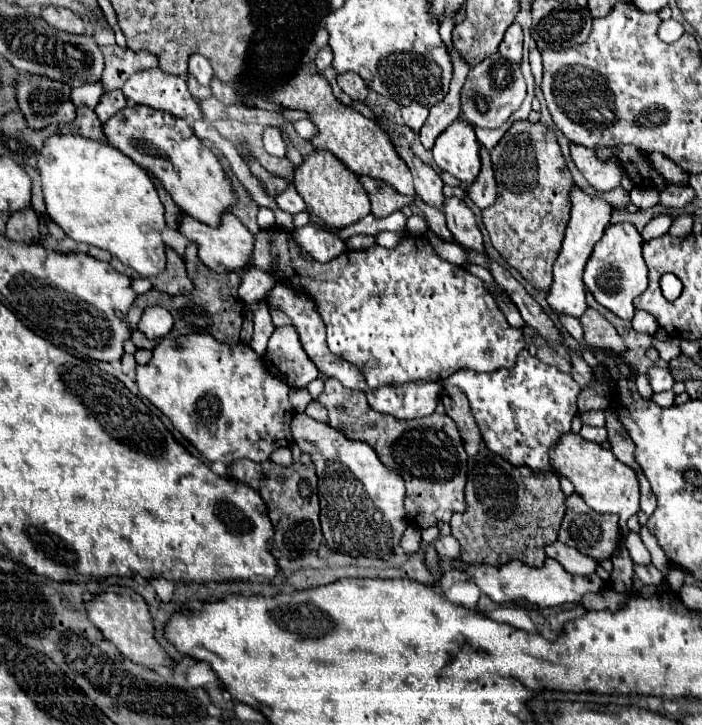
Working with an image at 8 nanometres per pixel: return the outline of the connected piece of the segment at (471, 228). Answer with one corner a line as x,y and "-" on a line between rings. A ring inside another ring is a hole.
459,197
445,199
443,213
447,217
447,227
453,233
457,243
461,243
467,249
475,249
475,251
483,249
483,235
479,231
477,219
463,199

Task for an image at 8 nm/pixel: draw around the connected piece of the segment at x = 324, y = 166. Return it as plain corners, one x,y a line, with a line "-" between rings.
313,151
305,157
305,163
295,169
295,189
305,199
307,211
321,217
327,225
347,227
369,215
369,195
359,183
359,177
341,165
333,153

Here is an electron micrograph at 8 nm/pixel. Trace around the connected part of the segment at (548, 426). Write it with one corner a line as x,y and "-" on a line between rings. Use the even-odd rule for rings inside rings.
523,349
511,369
493,373
461,369
447,377
443,385
457,385
467,395
481,439
491,453
503,457
511,465
555,473
555,469
551,469
549,451
559,437
571,431
571,421
577,415
577,395
581,391
569,373
541,363

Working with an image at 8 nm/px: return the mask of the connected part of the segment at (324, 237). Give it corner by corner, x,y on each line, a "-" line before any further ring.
309,223
305,227
297,227
293,231
295,243
301,245
303,255
311,257
313,261
319,263
327,263
335,257
339,257
343,251
347,251
347,245
343,241
339,241
339,237
335,237
333,233
323,231
321,227

